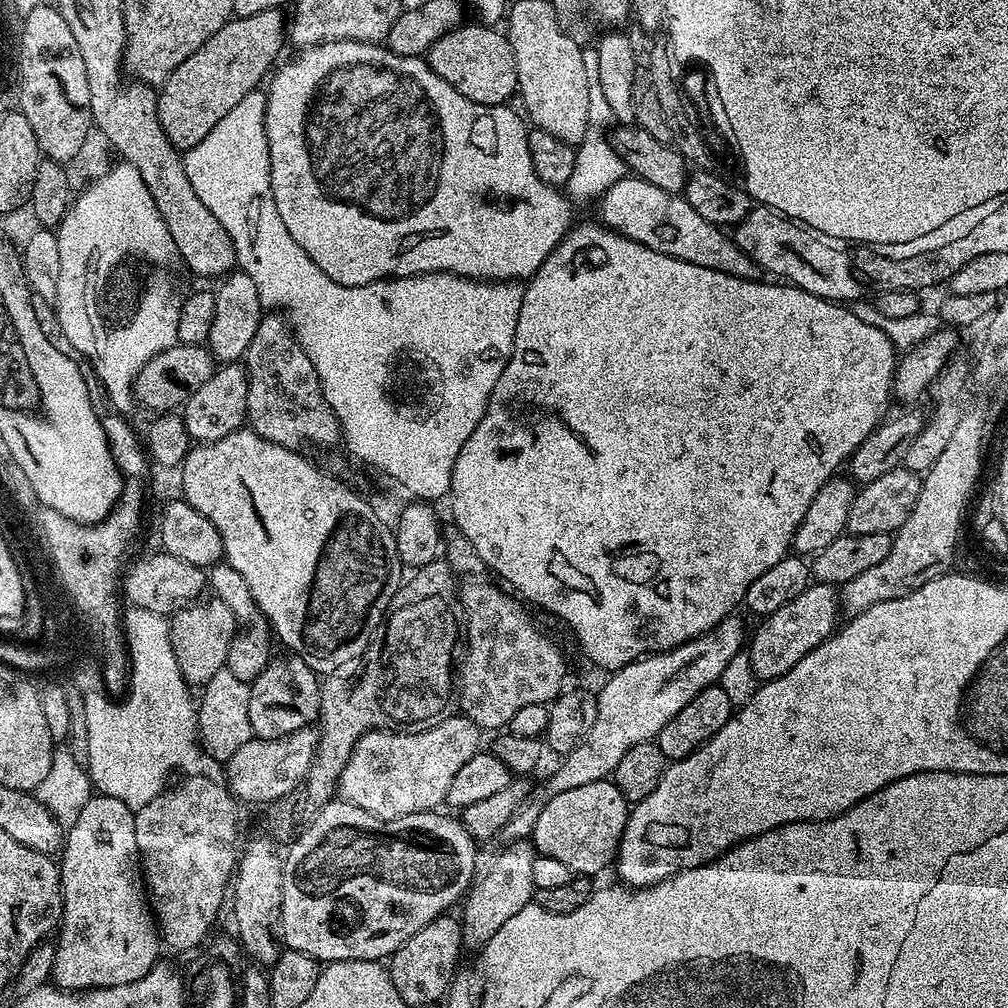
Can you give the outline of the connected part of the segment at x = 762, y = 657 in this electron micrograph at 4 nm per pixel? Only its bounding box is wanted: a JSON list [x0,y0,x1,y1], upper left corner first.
[746,582,840,681]

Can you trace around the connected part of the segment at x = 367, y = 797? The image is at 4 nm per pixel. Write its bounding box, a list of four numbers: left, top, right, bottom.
[338,715,482,820]

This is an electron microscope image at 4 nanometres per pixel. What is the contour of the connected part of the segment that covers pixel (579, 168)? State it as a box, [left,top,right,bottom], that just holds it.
[566,47,626,202]

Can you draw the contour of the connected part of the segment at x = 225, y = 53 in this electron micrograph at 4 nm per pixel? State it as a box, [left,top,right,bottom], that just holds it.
[158,8,286,150]

